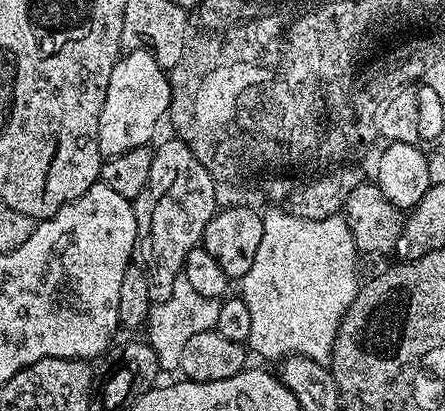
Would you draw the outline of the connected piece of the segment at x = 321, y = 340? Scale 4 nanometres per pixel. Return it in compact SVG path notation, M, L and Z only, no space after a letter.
M289 211L263 212L262 242L254 256L250 273L239 280L239 294L250 308L250 337L247 346L253 356L283 360L289 355L310 357L327 364L332 358L334 337L340 328L342 317L350 309L358 290L356 283L356 242L346 225L343 214L326 217L322 221L306 221L306 217L294 217Z

